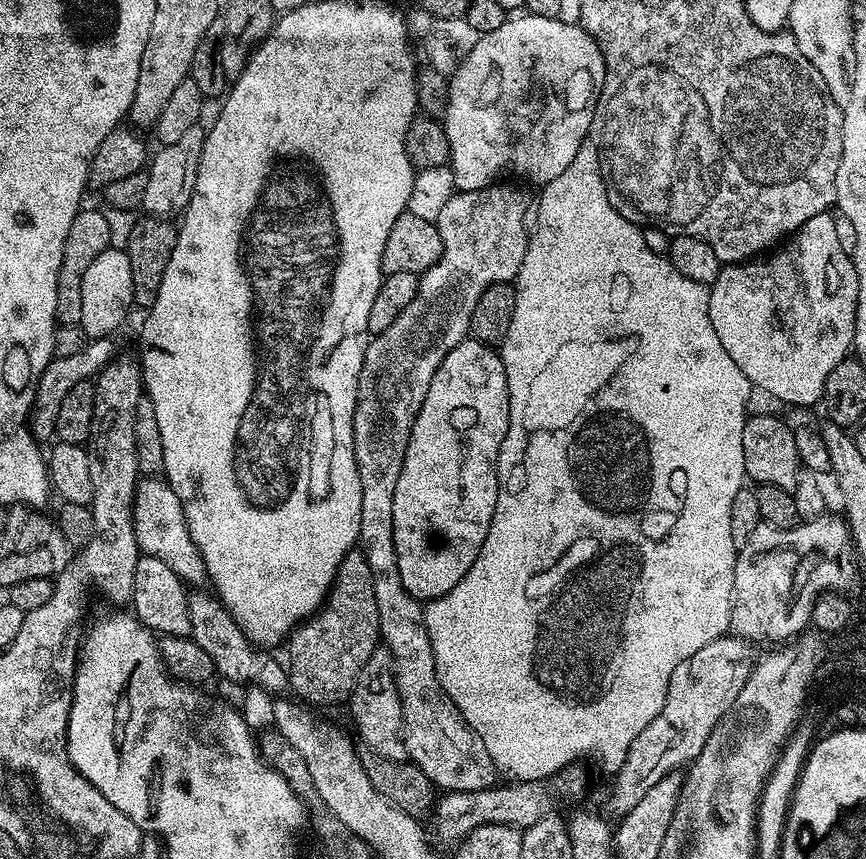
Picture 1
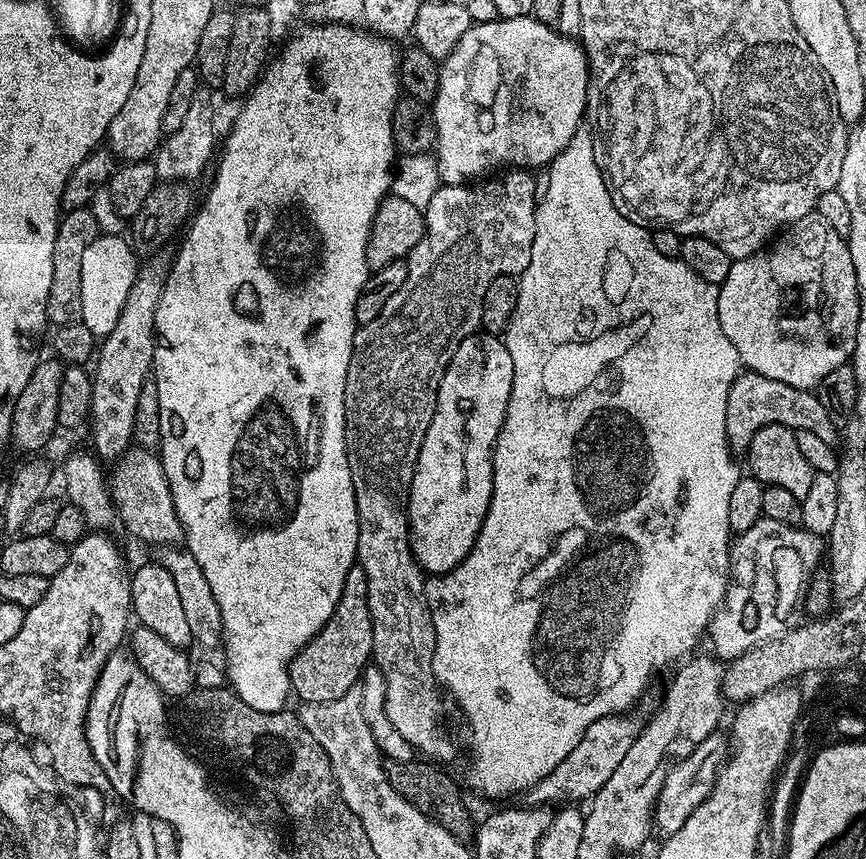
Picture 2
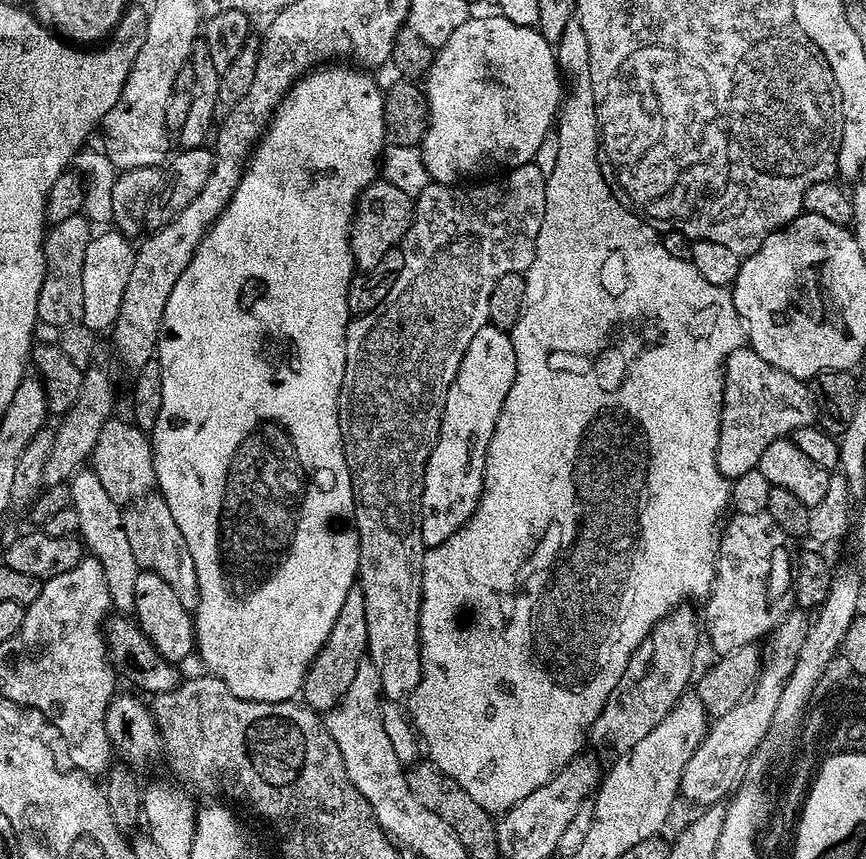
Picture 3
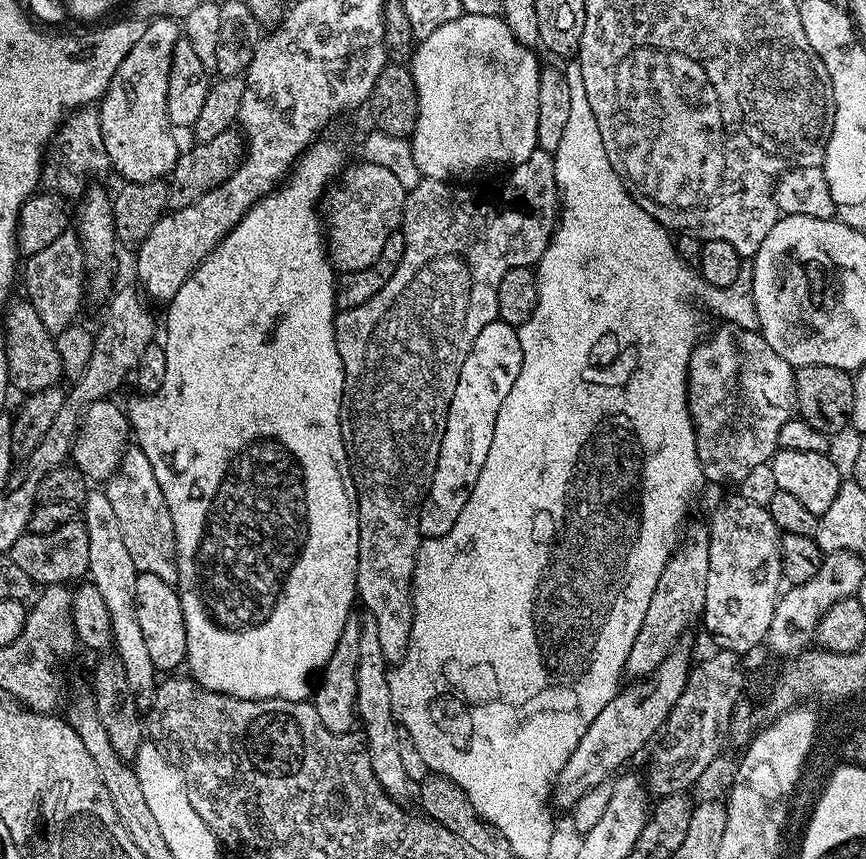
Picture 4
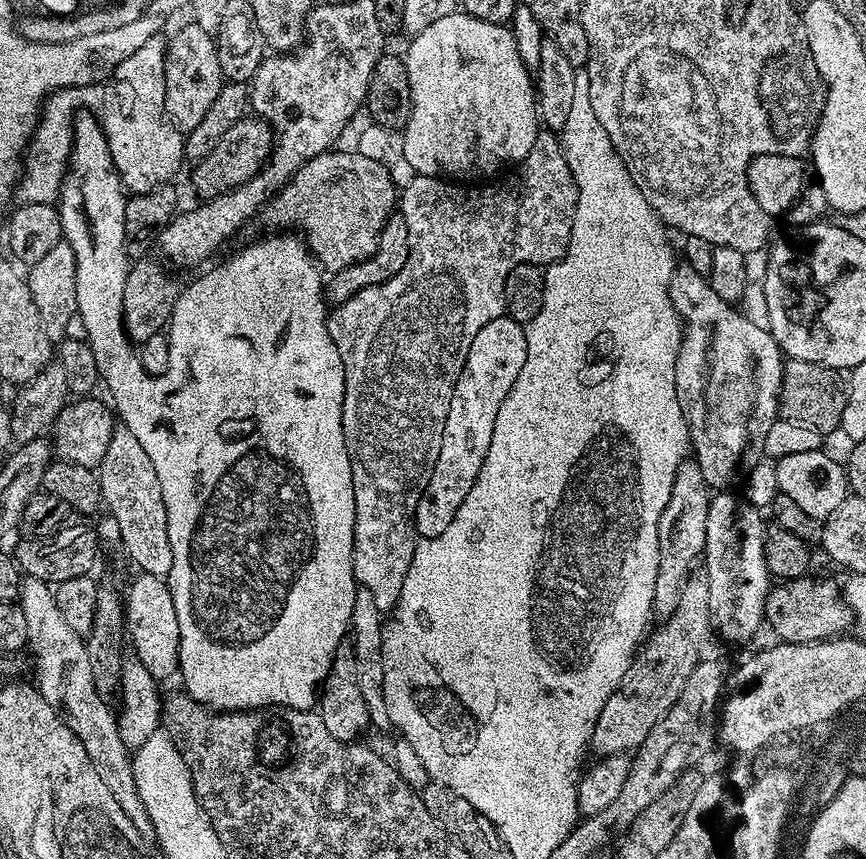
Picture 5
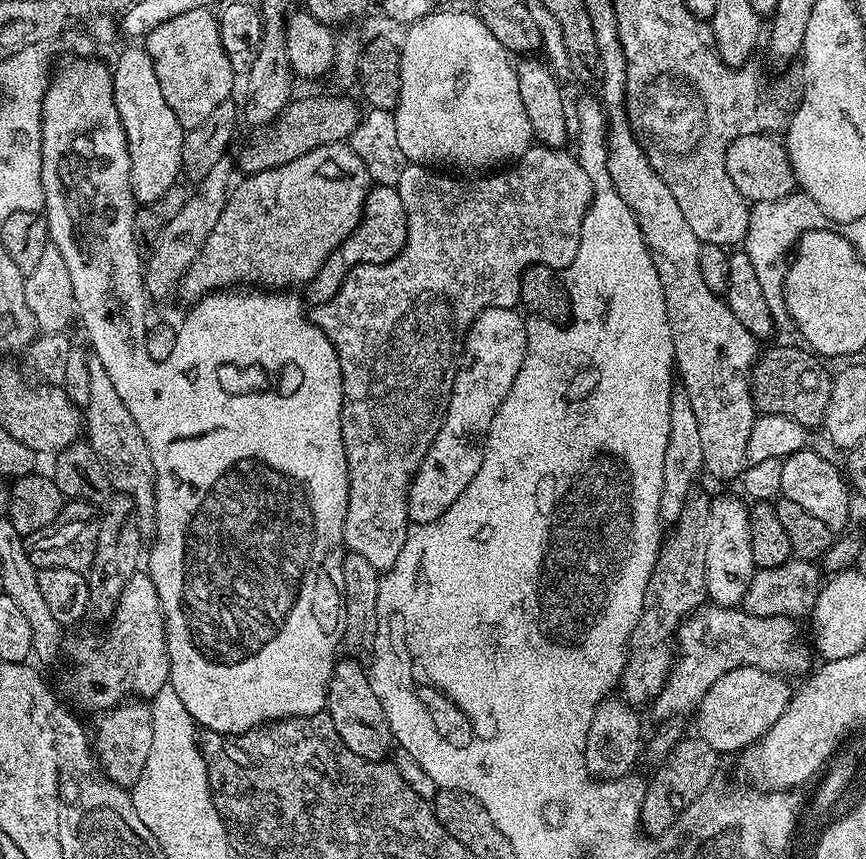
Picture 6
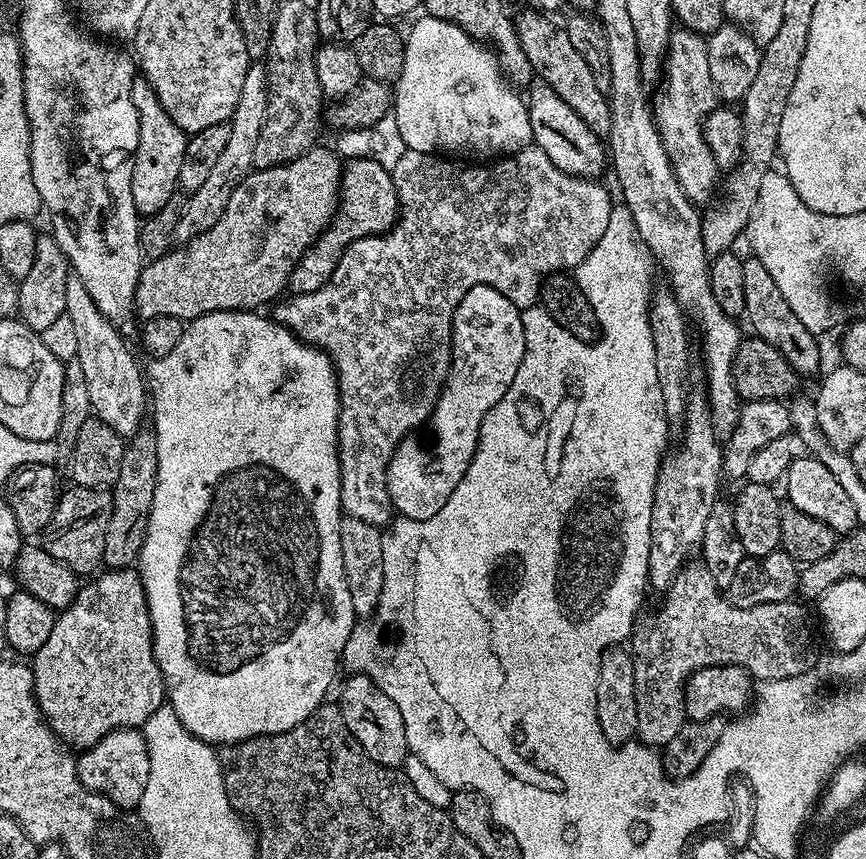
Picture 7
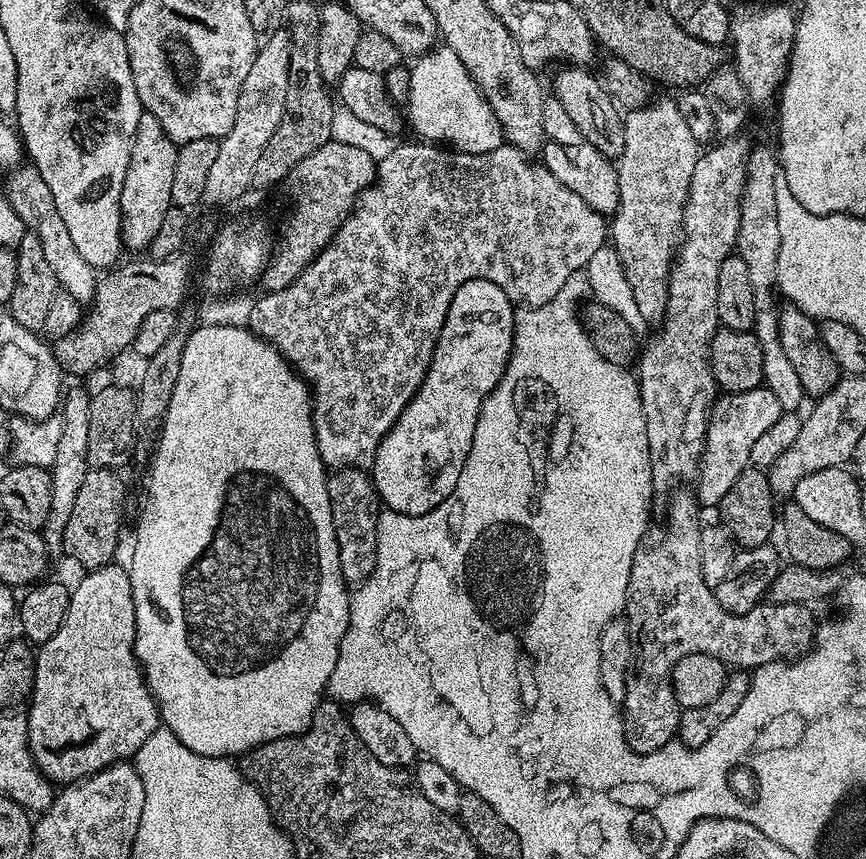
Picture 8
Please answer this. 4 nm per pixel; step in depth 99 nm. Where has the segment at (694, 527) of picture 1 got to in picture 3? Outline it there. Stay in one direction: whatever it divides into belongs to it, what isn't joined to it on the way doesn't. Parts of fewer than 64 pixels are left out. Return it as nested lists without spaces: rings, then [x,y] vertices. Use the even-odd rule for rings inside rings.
[[[562,162],[558,165],[560,172],[549,171],[546,176],[546,210],[542,218],[542,226],[538,230],[538,242],[534,250],[534,262],[530,262],[524,277],[524,297],[522,298],[522,310],[518,322],[510,329],[512,345],[514,346],[514,358],[516,359],[516,373],[514,382],[510,386],[510,394],[506,394],[506,402],[502,406],[502,414],[498,414],[498,422],[494,426],[494,434],[490,438],[490,446],[486,450],[486,466],[484,467],[484,489],[480,495],[478,506],[474,514],[458,529],[446,542],[427,549],[424,553],[424,565],[422,566],[422,602],[420,603],[420,681],[410,697],[412,712],[410,708],[410,719],[426,749],[426,756],[438,770],[442,770],[478,806],[482,806],[490,814],[503,814],[513,808],[526,794],[538,790],[538,786],[545,784],[548,779],[555,776],[569,760],[577,755],[580,743],[589,735],[592,723],[598,718],[598,714],[604,709],[604,704],[610,698],[614,686],[622,678],[630,658],[636,647],[646,638],[646,634],[653,626],[668,615],[681,607],[680,604],[687,596],[707,597],[712,591],[712,584],[716,580],[716,555],[720,545],[720,534],[722,521],[725,519],[724,508],[730,504],[730,481],[718,470],[716,461],[716,446],[718,434],[720,433],[720,409],[723,403],[724,392],[724,361],[731,354],[733,348],[741,347],[742,325],[740,317],[734,314],[732,307],[731,291],[720,286],[708,284],[706,278],[694,270],[687,260],[673,258],[666,254],[661,233],[653,228],[647,220],[640,219],[635,212],[623,210],[617,193],[600,192],[600,179],[606,174],[594,174],[592,162]]]

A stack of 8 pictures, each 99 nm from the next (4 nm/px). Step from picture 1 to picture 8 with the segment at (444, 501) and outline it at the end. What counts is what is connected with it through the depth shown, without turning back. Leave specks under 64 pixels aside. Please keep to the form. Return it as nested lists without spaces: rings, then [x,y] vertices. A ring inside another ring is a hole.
[[[471,280],[454,294],[446,322],[438,334],[432,361],[420,389],[402,410],[398,422],[382,438],[376,451],[376,460],[370,469],[370,479],[379,497],[379,503],[387,511],[421,516],[434,510],[458,486],[458,474],[470,454],[474,442],[474,426],[478,426],[478,414],[484,399],[498,386],[512,353],[512,339],[516,325],[516,312],[510,297],[494,282]]]

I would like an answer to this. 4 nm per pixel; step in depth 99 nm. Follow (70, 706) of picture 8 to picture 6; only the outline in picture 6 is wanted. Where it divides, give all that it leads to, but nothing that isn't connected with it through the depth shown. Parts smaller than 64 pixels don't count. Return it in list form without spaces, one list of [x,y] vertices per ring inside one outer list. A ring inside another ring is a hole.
[[[137,570],[126,582],[126,590],[122,590],[122,598],[118,598],[118,606],[107,624],[108,632],[102,636],[88,632],[66,648],[74,668],[70,680],[74,700],[95,714],[103,714],[129,697],[150,698],[170,683],[164,611],[147,571]]]

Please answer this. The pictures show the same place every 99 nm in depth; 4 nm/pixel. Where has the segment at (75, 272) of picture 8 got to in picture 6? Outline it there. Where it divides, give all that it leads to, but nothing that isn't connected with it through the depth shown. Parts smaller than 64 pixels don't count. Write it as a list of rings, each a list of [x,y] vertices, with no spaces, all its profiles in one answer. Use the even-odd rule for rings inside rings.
[[[95,358],[89,359],[90,366],[90,402],[86,406],[86,439],[92,445],[105,468],[108,469],[108,483],[117,493],[124,493],[133,500],[135,515],[141,529],[151,529],[156,518],[156,475],[154,462],[150,458],[150,450],[146,446],[144,436],[138,430],[134,414],[126,408],[124,396],[118,394],[116,384],[110,382],[110,374],[106,374],[106,366]]]

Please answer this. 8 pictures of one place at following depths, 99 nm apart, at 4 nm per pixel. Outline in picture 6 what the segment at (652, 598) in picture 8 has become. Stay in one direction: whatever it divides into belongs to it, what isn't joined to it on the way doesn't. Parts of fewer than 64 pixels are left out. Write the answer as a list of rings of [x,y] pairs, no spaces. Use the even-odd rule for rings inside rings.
[[[711,602],[697,608],[676,631],[679,655],[675,657],[672,673],[666,678],[662,690],[652,700],[650,711],[653,718],[672,720],[687,712],[688,715],[695,713],[706,690],[710,690],[710,686],[714,686],[722,674],[742,666],[754,666],[777,674],[793,672],[803,677],[813,667],[814,649],[796,624],[799,623],[790,616],[762,618],[739,607],[722,608]]]

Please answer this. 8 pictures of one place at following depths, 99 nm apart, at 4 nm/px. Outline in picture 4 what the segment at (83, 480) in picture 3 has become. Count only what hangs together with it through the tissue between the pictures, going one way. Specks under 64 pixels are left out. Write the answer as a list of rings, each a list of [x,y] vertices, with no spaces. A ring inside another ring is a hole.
[[[89,491],[82,501],[84,516],[82,522],[86,526],[86,534],[90,538],[90,566],[88,576],[94,586],[98,586],[102,598],[106,601],[106,610],[110,610],[112,623],[112,643],[115,655],[126,666],[126,682],[130,682],[130,690],[134,690],[136,704],[141,710],[151,709],[152,700],[156,697],[158,673],[150,662],[150,653],[146,647],[146,638],[138,626],[136,613],[136,577],[138,575],[126,550],[126,542],[122,539],[122,529],[118,526],[118,518],[114,515],[114,506],[110,506],[107,491]]]

